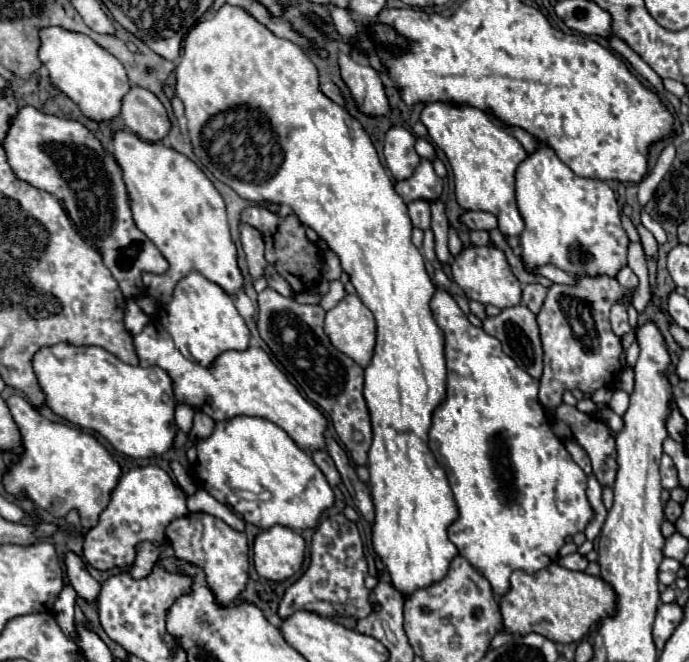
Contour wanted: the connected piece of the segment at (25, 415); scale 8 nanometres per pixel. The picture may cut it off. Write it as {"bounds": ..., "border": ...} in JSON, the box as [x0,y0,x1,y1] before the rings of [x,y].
{"bounds":[3,395,119,529],"border":[[[11,395],[7,405],[21,429],[25,453],[19,455],[19,461],[3,477],[5,489],[13,495],[27,495],[39,509],[45,509],[53,517],[65,517],[71,509],[77,509],[81,525],[91,529],[107,507],[111,491],[119,483],[119,463],[93,435],[77,427],[47,421],[21,395]]]}

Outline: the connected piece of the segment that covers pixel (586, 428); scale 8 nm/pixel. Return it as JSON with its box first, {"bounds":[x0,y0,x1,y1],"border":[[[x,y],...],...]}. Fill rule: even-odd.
{"bounds":[557,405,615,485],"border":[[[561,405],[557,409],[557,417],[567,421],[577,443],[589,453],[593,463],[593,473],[597,475],[601,485],[613,485],[615,481],[615,433],[603,425],[595,415],[585,415],[577,411],[577,407]]]}

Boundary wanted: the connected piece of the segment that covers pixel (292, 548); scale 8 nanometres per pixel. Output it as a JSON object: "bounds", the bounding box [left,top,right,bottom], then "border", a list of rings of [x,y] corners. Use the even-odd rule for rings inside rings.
{"bounds":[253,525,305,581],"border":[[[273,525],[255,537],[253,553],[255,569],[261,577],[269,581],[285,581],[301,569],[305,559],[305,541],[293,529]]]}

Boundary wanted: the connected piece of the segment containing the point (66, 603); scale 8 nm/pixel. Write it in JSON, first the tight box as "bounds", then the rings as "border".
{"bounds":[55,585,77,637],"border":[[[65,585],[63,591],[59,593],[59,599],[55,601],[55,619],[59,621],[63,633],[67,633],[69,637],[75,637],[75,627],[73,627],[75,599],[77,599],[75,589],[71,585]]]}

